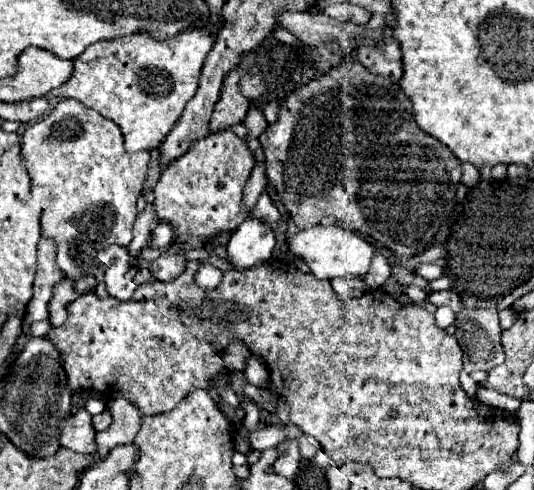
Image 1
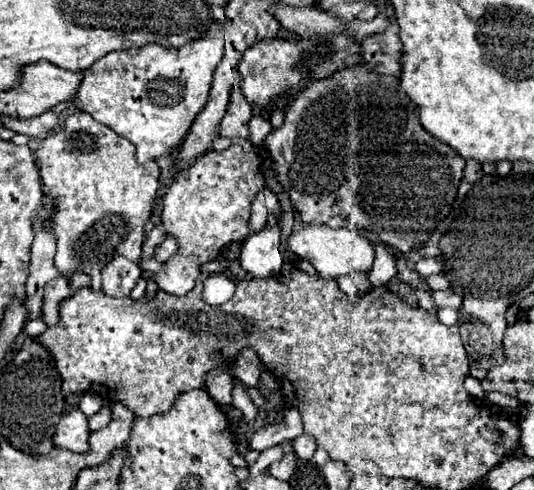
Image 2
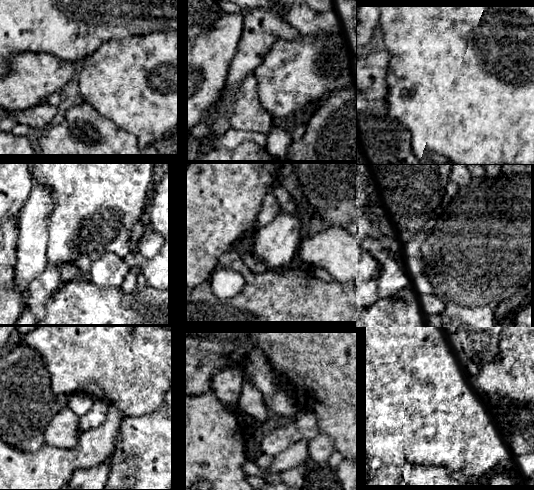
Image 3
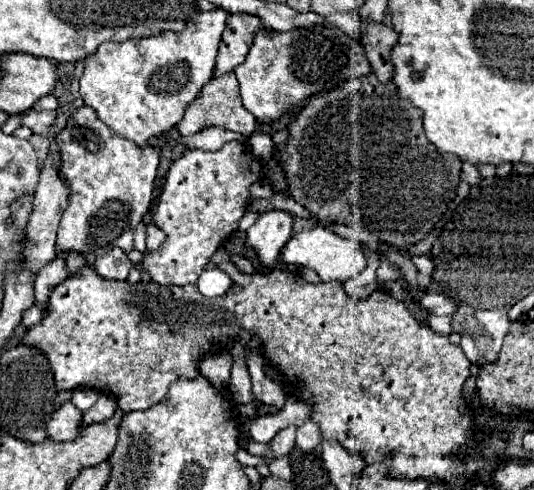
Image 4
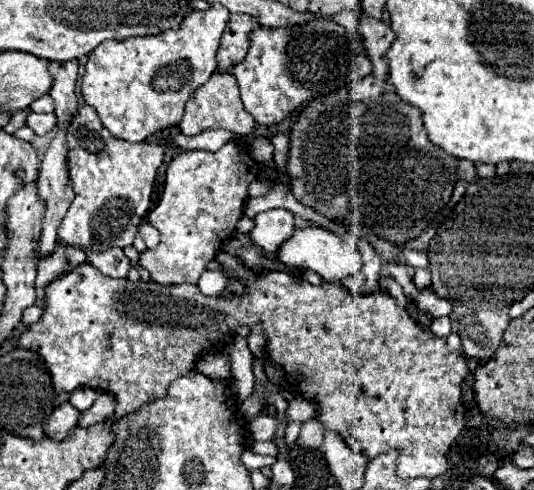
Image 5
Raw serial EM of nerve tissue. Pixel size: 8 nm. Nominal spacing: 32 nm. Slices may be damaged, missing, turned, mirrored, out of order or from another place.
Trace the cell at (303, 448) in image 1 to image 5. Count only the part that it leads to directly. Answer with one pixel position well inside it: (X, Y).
(313, 433)

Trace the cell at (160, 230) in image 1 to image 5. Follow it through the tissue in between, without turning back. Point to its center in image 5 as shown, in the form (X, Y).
(152, 237)

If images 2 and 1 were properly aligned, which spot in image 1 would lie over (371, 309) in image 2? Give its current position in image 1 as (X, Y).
(367, 310)

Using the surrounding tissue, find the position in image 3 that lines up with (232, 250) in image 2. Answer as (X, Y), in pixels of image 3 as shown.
(242, 243)

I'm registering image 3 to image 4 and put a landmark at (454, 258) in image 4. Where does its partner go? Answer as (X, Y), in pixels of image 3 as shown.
(438, 256)

